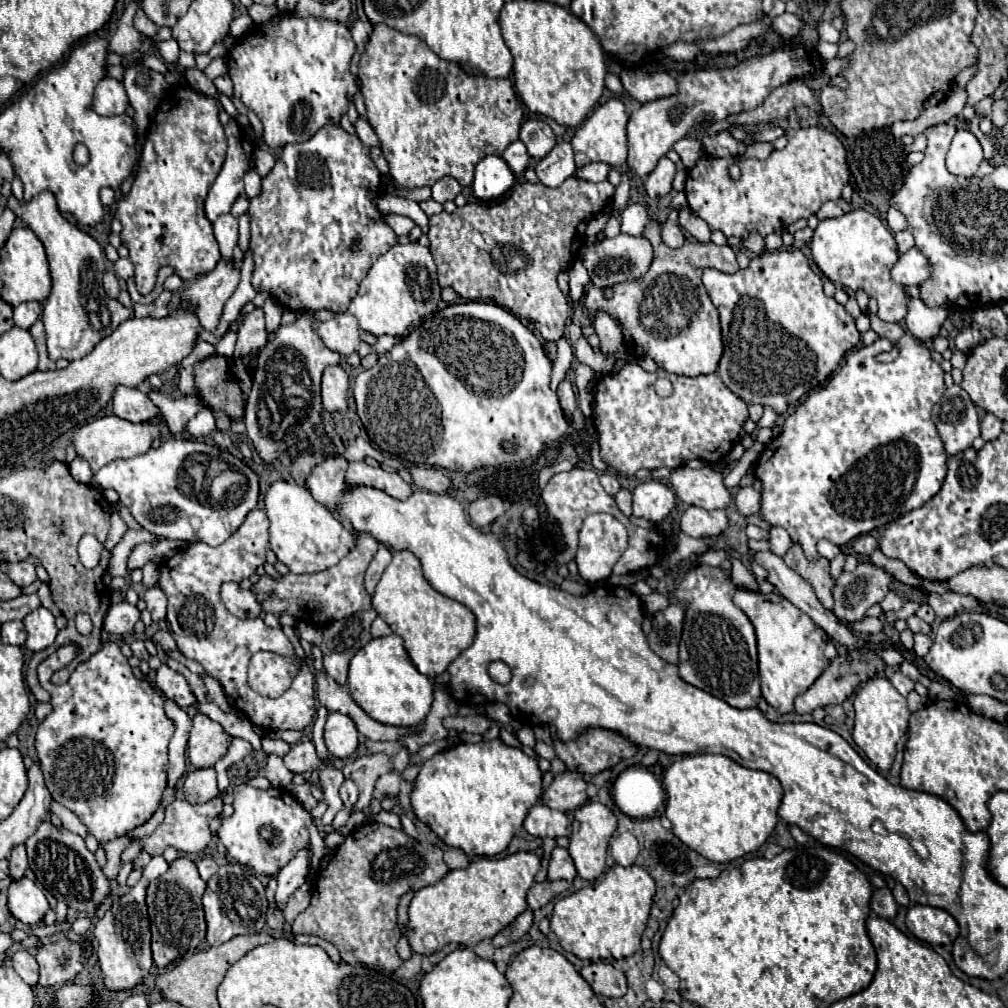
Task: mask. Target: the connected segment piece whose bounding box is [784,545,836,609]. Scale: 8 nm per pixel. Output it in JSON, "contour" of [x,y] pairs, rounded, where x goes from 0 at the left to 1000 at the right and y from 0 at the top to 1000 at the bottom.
{"contour":[[[786,541],[786,545],[782,545],[782,549],[778,551],[778,557],[782,563],[786,563],[792,570],[796,570],[808,582],[813,598],[819,604],[825,604],[825,600],[827,600],[825,584],[829,580],[829,574],[823,570],[823,557],[817,553],[813,553],[810,557],[802,557],[802,553],[798,553],[798,547],[794,545],[794,541]]]}

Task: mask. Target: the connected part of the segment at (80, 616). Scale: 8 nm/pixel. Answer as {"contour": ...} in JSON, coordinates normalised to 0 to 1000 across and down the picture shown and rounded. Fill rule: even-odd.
{"contour":[[[77,608],[74,613],[75,623],[81,630],[88,630],[92,624],[91,616],[87,609]]]}

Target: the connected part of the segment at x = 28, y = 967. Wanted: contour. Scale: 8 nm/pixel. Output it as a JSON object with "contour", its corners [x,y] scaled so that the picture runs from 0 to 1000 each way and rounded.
{"contour":[[[20,941],[12,947],[12,959],[14,963],[28,975],[28,977],[36,977],[38,975],[38,955],[34,951],[32,945],[28,945],[26,941]]]}

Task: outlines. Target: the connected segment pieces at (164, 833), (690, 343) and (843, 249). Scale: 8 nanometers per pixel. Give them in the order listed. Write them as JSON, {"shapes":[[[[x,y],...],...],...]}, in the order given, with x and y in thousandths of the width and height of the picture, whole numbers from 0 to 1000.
{"shapes":[[[[218,789],[200,799],[190,799],[187,795],[173,795],[171,799],[167,799],[165,813],[157,818],[157,822],[153,826],[149,826],[147,830],[135,832],[135,834],[149,848],[161,848],[165,840],[175,840],[177,844],[183,844],[183,846],[198,846],[210,834],[210,826],[208,826],[206,818],[220,805],[220,801],[222,801],[222,795]]],[[[645,217],[637,231],[637,235],[641,235],[649,247],[649,257],[643,271],[639,271],[635,279],[609,281],[605,285],[607,295],[599,295],[597,285],[585,283],[577,299],[579,311],[585,316],[589,316],[593,309],[609,314],[617,324],[623,350],[627,350],[629,344],[631,352],[639,350],[647,354],[661,370],[683,374],[708,370],[716,354],[714,316],[698,283],[692,281],[692,269],[698,265],[710,265],[718,271],[730,271],[730,253],[724,243],[708,243],[706,239],[694,241],[685,235],[681,235],[675,247],[665,247],[655,235],[655,225],[657,221],[653,217]]],[[[847,207],[835,215],[829,217],[817,217],[813,219],[813,223],[808,227],[806,239],[804,239],[804,249],[806,249],[806,257],[808,261],[813,265],[813,269],[829,283],[835,283],[839,287],[857,287],[863,295],[867,295],[871,299],[871,314],[875,318],[881,320],[893,320],[899,314],[899,307],[901,307],[901,295],[897,293],[897,285],[889,283],[883,277],[883,267],[885,263],[891,259],[891,249],[889,249],[889,239],[887,233],[881,229],[881,225],[865,211],[857,209],[857,207]]]]}

